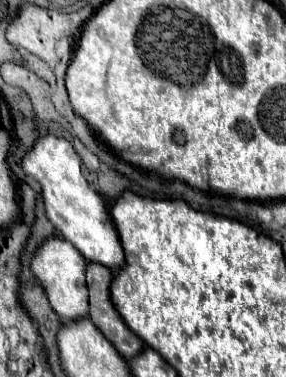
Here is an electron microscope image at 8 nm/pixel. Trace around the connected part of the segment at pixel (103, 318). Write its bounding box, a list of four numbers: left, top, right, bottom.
[86,263,144,359]

